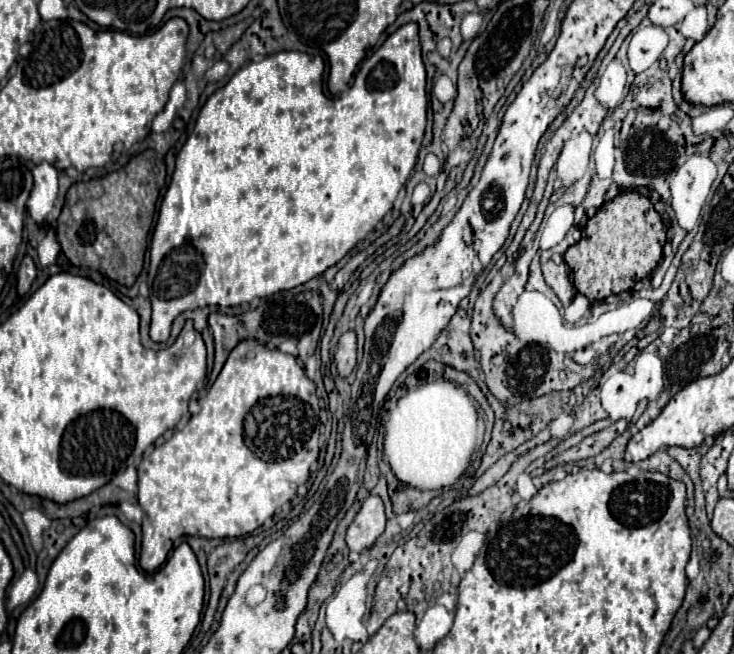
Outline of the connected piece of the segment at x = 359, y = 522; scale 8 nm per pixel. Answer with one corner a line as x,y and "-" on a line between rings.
370,495
362,503
358,515
354,517
354,521
346,531
348,549
362,553
380,537
380,533
384,531
384,525
386,525
386,515
384,515
382,499
378,495

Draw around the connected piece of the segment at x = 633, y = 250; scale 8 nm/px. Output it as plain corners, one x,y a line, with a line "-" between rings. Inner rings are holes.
628,191
616,195
598,209
584,227
582,239
566,251
564,261
572,271
578,293
586,295
590,301
602,301
610,295
632,291
640,279
648,277
662,257
664,243
666,225
652,207
650,199

